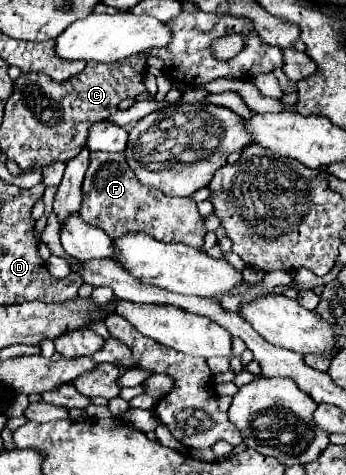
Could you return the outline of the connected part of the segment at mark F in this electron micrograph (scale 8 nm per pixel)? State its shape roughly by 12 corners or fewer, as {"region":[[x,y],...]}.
{"region":[[91,152],[83,222],[201,248],[193,198],[143,186],[123,154]]}

